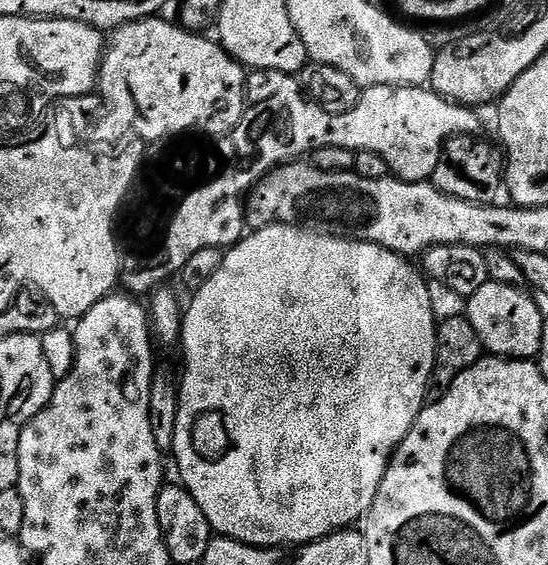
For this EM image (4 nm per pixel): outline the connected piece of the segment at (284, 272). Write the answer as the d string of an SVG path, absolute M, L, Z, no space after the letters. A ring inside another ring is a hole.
M274 224L268 228L261 228L244 235L238 244L226 249L221 270L205 282L205 286L194 289L191 305L186 305L183 314L183 335L181 337L181 349L183 348L183 381L178 381L179 409L177 410L177 434L175 435L175 446L173 457L175 464L179 467L178 479L182 487L205 510L205 518L209 518L209 526L212 533L228 540L236 540L242 544L254 544L269 548L282 548L284 546L302 546L310 544L312 540L320 540L322 536L330 536L333 532L342 532L358 525L367 515L367 511L373 506L373 498L381 486L381 478L385 474L387 464L399 443L409 434L413 422L419 416L419 412L428 403L427 387L432 387L433 373L435 371L435 333L437 321L433 314L433 306L429 306L429 290L427 280L421 275L420 269L415 268L414 263L408 262L397 252L390 252L388 248L382 248L376 244L363 244L360 240L342 240L336 236L323 236L320 232L306 232L304 228L294 228L288 224ZM327 456L331 460L351 460L351 476L327 476Z

